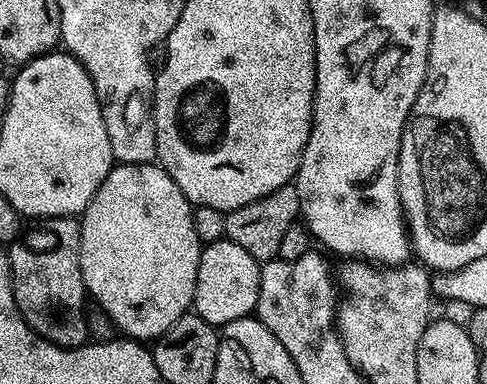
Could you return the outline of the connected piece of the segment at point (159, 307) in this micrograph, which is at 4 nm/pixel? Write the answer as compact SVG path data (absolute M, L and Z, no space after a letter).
M155 162L121 163L113 166L112 171L106 177L106 181L102 181L102 185L88 203L88 207L79 216L80 268L82 269L85 292L90 296L91 302L93 299L93 304L108 315L112 326L121 336L137 341L155 341L172 328L174 321L178 321L182 316L189 314L190 308L193 306L192 298L198 281L198 261L202 250L198 232L194 229L193 210L193 204L189 203L188 198L182 193L182 189L178 189L176 182L164 172L163 167Z

